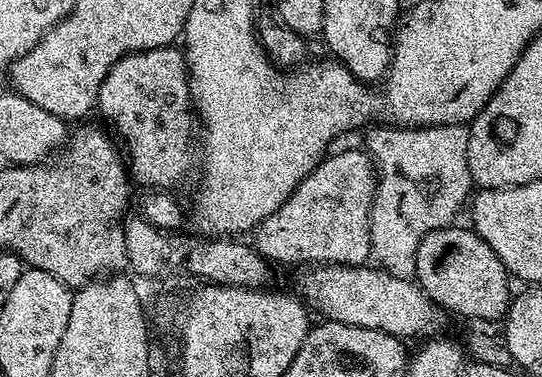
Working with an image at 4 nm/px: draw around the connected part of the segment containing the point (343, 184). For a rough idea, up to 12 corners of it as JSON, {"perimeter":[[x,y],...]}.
{"perimeter":[[327,155],[253,229],[271,265],[365,265],[378,173]]}

